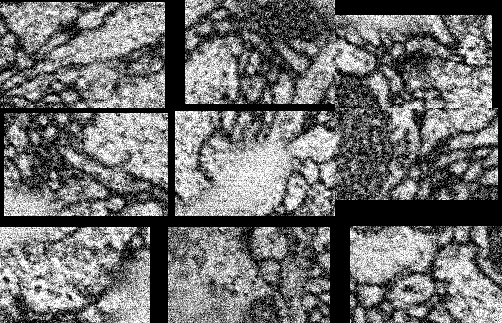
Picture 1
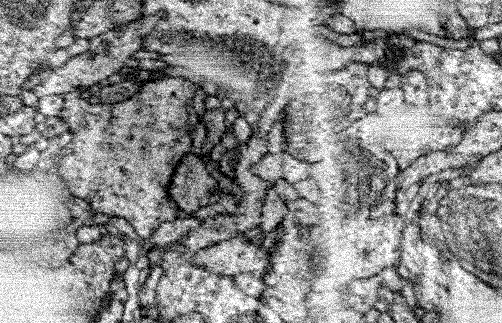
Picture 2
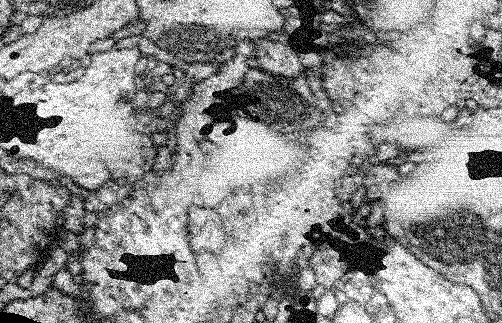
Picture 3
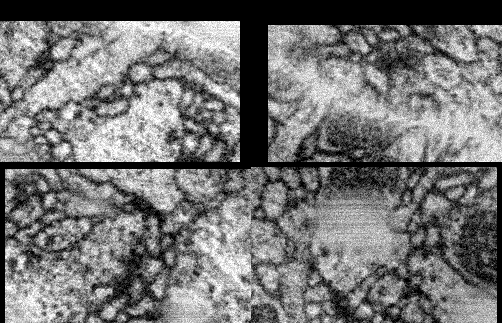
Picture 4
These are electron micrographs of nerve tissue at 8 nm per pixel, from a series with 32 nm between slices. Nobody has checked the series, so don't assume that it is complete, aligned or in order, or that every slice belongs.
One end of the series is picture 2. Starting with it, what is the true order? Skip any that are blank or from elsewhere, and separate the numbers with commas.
2, 1, 4, 3

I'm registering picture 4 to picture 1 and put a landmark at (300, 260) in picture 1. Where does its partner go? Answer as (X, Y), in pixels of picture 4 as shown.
(298, 265)

